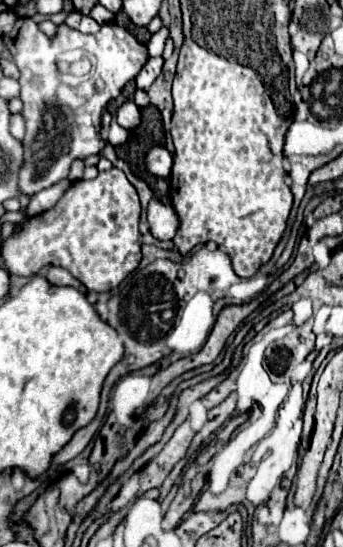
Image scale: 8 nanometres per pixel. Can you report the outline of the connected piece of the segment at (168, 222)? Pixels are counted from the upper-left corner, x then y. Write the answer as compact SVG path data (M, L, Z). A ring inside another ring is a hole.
M155 198L149 202L147 220L149 220L151 234L157 240L173 240L173 236L179 228L179 218L177 218L177 212L173 210L173 206L167 206Z

